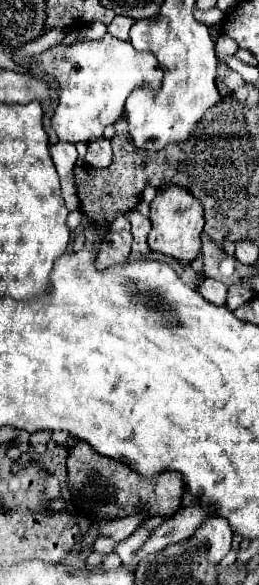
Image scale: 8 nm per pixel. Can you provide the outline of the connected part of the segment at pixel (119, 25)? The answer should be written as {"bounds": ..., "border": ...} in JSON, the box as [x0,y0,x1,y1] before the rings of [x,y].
{"bounds":[107,17,135,41],"border":[[[115,17],[115,19],[111,21],[111,25],[107,27],[107,31],[109,31],[113,37],[121,39],[121,41],[129,41],[129,29],[131,29],[133,23],[135,23],[133,19],[127,19],[127,17]]]}

